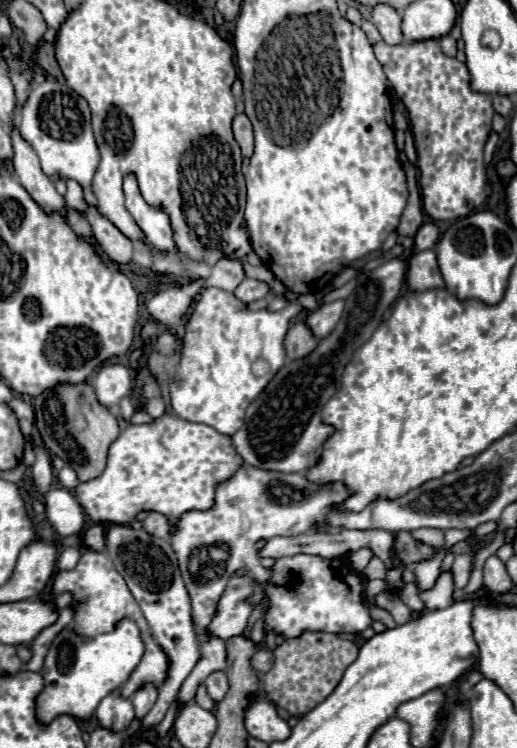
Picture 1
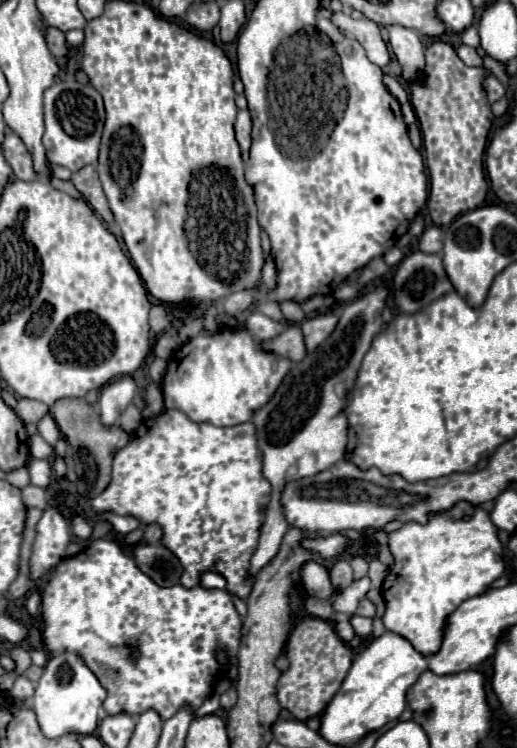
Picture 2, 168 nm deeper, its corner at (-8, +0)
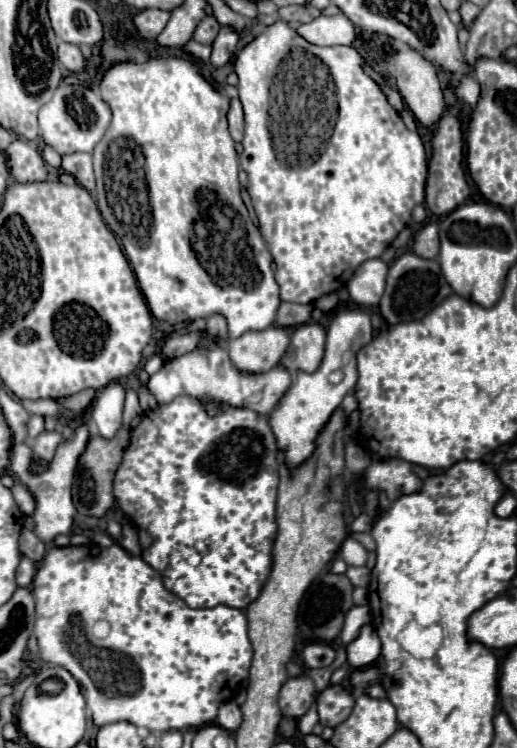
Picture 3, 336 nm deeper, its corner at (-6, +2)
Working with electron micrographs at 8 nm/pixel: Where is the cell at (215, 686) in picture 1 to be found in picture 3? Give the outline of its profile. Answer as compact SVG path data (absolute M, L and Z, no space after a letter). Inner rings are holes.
M226 700L224 704L220 704L218 708L218 716L216 716L216 724L234 732L242 722L242 712L236 700Z

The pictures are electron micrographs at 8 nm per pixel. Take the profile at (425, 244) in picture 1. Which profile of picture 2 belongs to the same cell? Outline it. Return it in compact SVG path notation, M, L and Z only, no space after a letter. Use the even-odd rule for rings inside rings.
M430 226L420 236L420 250L428 254L440 254L442 252L442 232L438 226Z

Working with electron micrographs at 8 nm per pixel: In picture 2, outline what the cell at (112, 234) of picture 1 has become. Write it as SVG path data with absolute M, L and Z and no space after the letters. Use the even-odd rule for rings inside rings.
M88 164L88 168L80 168L80 172L74 172L70 180L72 180L72 184L78 188L78 192L82 194L82 198L84 198L86 202L90 202L90 206L94 208L94 212L96 212L104 222L112 222L112 212L110 212L108 202L106 202L106 196L104 196L104 192L102 192L96 166Z

